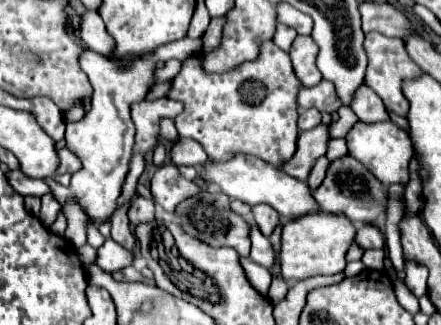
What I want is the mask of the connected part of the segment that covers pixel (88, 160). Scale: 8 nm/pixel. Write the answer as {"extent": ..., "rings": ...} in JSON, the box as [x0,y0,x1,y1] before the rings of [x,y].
{"extent":[46,37,202,223],"rings":[[[184,37],[180,41],[172,41],[168,45],[156,47],[152,53],[138,55],[138,57],[122,57],[122,59],[108,59],[100,53],[94,53],[90,49],[82,51],[80,65],[84,73],[88,75],[92,83],[92,103],[88,113],[74,123],[66,125],[66,147],[78,157],[82,157],[82,169],[72,175],[72,183],[68,187],[58,185],[54,179],[46,179],[50,185],[54,197],[60,205],[66,205],[68,199],[74,199],[86,217],[92,223],[104,223],[112,217],[112,213],[118,207],[118,197],[122,193],[122,185],[128,173],[128,163],[132,157],[134,147],[134,123],[130,117],[130,105],[138,103],[146,97],[152,81],[154,71],[160,61],[168,61],[172,57],[178,57],[180,61],[186,61],[190,55],[196,55],[202,47],[200,39]]]}

